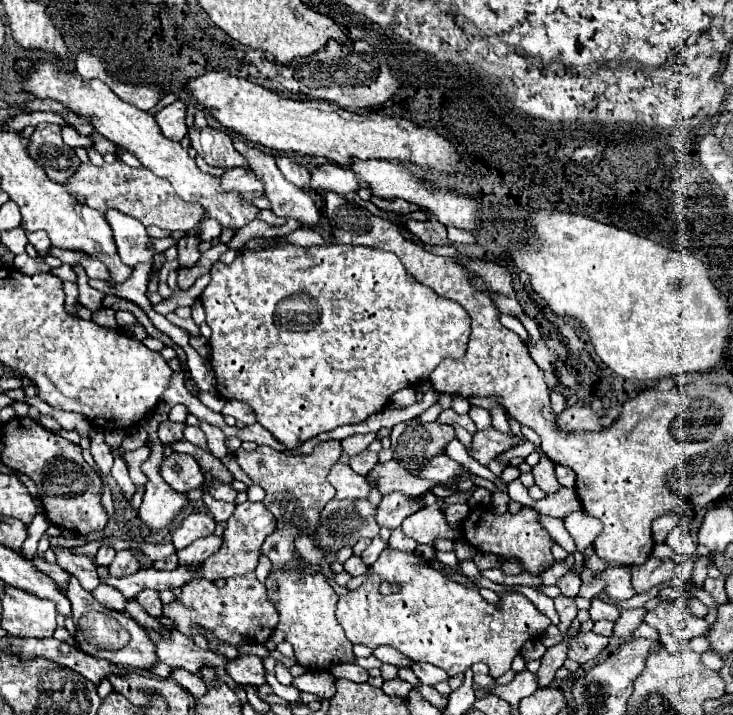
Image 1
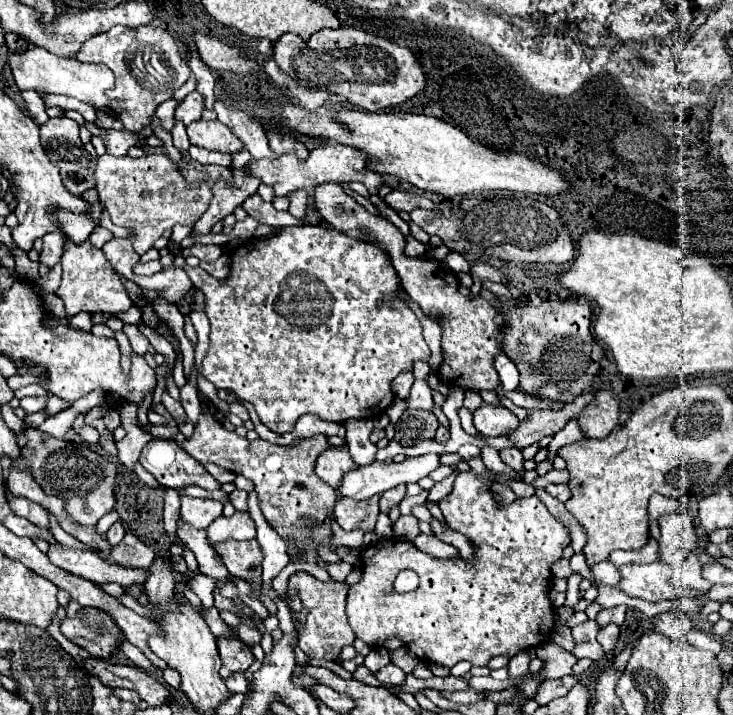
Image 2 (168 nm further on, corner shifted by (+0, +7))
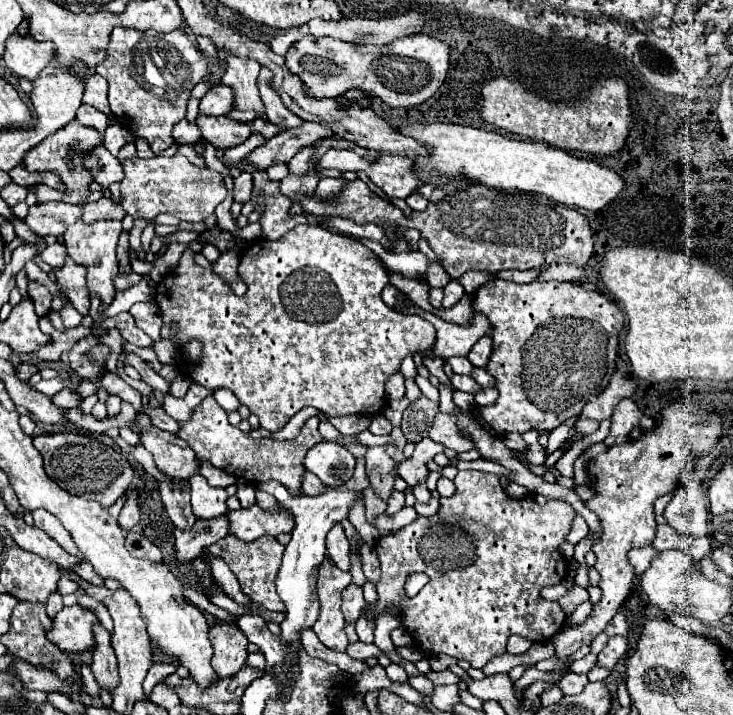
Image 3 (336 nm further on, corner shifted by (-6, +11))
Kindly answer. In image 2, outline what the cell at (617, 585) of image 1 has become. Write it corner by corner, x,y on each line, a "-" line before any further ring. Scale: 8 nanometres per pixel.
662,561
648,565
622,565
620,567
620,583
618,587
630,595
646,601
662,601
662,599
678,599
676,587
670,583
672,567

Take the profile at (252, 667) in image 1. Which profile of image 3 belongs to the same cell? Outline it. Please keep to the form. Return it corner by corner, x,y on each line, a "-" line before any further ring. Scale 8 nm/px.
214,625
210,629
212,641
212,667
218,677
230,677
244,667
248,651
246,651
246,635
236,625

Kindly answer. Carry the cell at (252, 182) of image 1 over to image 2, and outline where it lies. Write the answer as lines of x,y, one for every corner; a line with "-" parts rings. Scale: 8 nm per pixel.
322,145
310,151
306,161
296,159
296,155
282,155
278,159
260,159
250,161
246,165
246,173
260,179
264,185
274,187
276,183
284,183
284,195
298,191
298,189
314,189
320,183
340,183
346,185
350,181
360,181
366,185
370,195
378,193
378,187
382,185
382,177
374,171
366,169
366,157
358,149
352,149
348,145

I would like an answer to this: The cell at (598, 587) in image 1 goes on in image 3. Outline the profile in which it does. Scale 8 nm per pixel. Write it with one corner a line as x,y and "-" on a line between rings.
644,547
644,549
632,549
630,551
630,563
634,563
634,569
636,569
636,575
642,575
652,559
658,557
658,551
654,547

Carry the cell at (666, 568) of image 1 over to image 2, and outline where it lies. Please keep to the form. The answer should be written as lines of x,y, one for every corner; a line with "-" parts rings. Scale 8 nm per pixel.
682,507
680,513
670,513
660,517
660,547
658,557
668,565
684,563
690,549
696,545
698,537
694,533
694,523
690,513

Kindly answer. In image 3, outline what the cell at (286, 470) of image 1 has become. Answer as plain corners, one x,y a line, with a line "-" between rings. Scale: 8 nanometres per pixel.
210,395
206,397
198,407
194,407
194,413
190,421
180,423
178,437
182,437
198,457
210,461
214,467
228,471
234,477
254,479
254,481
268,481
276,479
280,481
290,493
300,491
300,477
306,471
302,461
310,447
314,447
318,441
322,441
322,435
318,433
318,417
306,419
302,431
288,441
278,439
252,439
250,435
242,433
238,427
228,423
226,411
216,403
216,399

